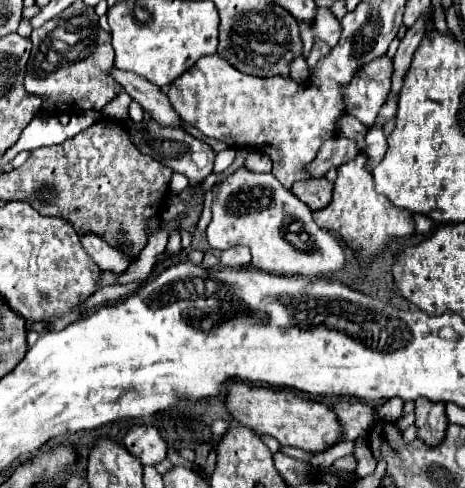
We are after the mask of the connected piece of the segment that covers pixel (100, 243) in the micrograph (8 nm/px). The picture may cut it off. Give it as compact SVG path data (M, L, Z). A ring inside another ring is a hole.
M85 236L85 238L81 238L81 244L103 272L113 272L119 276L131 264L121 252L117 252L115 248L111 248L105 240L101 240L97 236Z

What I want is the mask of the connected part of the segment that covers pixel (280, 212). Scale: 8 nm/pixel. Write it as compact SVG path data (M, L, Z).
M239 168L229 174L221 184L213 186L211 212L213 218L207 226L209 246L215 250L229 250L237 244L249 246L253 266L265 272L283 276L329 276L343 268L345 252L339 240L319 228L313 212L305 208L291 190L283 188L273 174L255 174Z

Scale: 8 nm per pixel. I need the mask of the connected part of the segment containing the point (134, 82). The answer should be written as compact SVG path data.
M111 68L109 72L117 84L123 86L123 90L137 100L149 114L153 120L157 120L159 124L173 124L179 126L181 118L177 116L177 112L173 110L173 106L169 104L169 98L149 80L133 74L133 72L123 72L117 68Z

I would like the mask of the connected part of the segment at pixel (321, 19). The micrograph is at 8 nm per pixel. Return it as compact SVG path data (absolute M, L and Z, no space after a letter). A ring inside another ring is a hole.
M319 8L317 12L317 20L313 24L313 30L311 28L305 28L305 24L299 26L301 30L301 40L303 40L303 56L307 58L309 54L309 48L311 48L311 36L317 36L321 40L325 40L329 46L335 46L339 42L339 36L341 36L341 22L335 20L335 16L325 10L325 8Z

